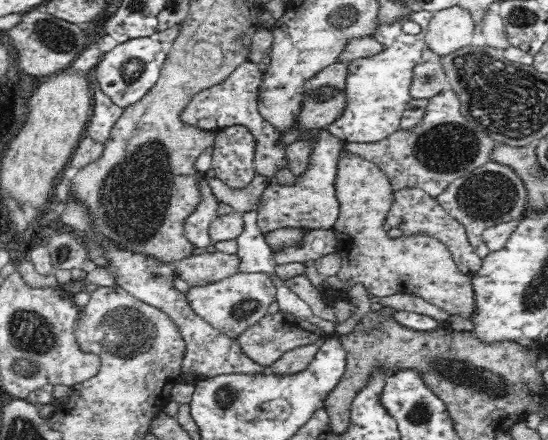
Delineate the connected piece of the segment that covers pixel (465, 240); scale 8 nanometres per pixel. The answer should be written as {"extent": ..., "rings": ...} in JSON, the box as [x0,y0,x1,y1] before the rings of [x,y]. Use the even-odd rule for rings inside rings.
{"extent":[386,187,482,275],"rings":[[[411,187],[396,190],[395,202],[386,215],[386,222],[391,225],[391,228],[400,228],[404,233],[427,232],[442,240],[450,248],[455,263],[463,273],[473,275],[481,269],[482,257],[474,251],[473,245],[467,236],[465,225],[449,215],[439,204],[438,199],[431,196],[423,188]]]}

